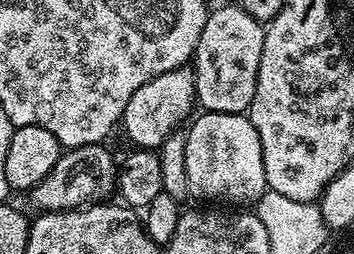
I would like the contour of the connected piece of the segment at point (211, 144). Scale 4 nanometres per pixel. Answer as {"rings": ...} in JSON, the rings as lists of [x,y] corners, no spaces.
{"rings":[[[204,112],[201,115],[186,130],[186,180],[189,195],[193,199],[209,198],[212,204],[256,204],[268,190],[268,185],[262,164],[262,144],[254,124],[244,114]]]}

